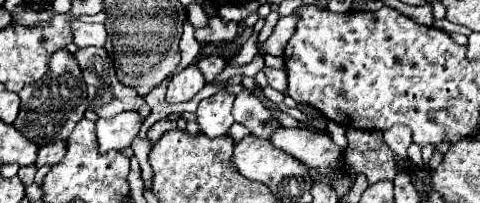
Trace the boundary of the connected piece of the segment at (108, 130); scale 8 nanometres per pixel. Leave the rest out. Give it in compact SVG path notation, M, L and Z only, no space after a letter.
M119 112L113 118L97 120L97 138L99 152L105 154L109 150L123 150L131 146L133 138L139 134L143 118L139 112Z

